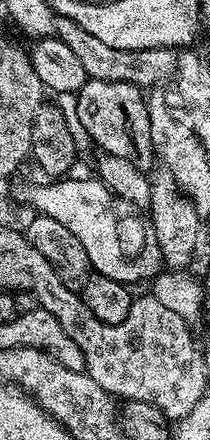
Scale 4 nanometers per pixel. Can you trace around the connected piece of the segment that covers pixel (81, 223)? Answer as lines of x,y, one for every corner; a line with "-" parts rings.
74,177
44,182
48,184
22,186
18,196
22,201
32,204
33,211
57,219
74,234
82,243
97,275
114,278
129,286
144,278
155,279
163,271
164,263
161,248
155,239
150,238
150,228
143,211
125,199
118,198
97,177

